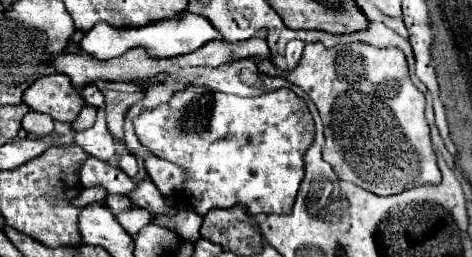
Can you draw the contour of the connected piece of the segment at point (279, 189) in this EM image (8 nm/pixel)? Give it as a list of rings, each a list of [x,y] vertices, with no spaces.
[[[187,85],[173,93],[167,103],[155,109],[143,109],[133,119],[133,127],[143,147],[185,171],[183,193],[189,197],[191,209],[201,217],[209,209],[227,209],[233,205],[243,205],[249,215],[291,213],[303,179],[303,153],[313,139],[313,123],[307,105],[291,89],[275,89],[259,97],[239,97],[209,87]]]

